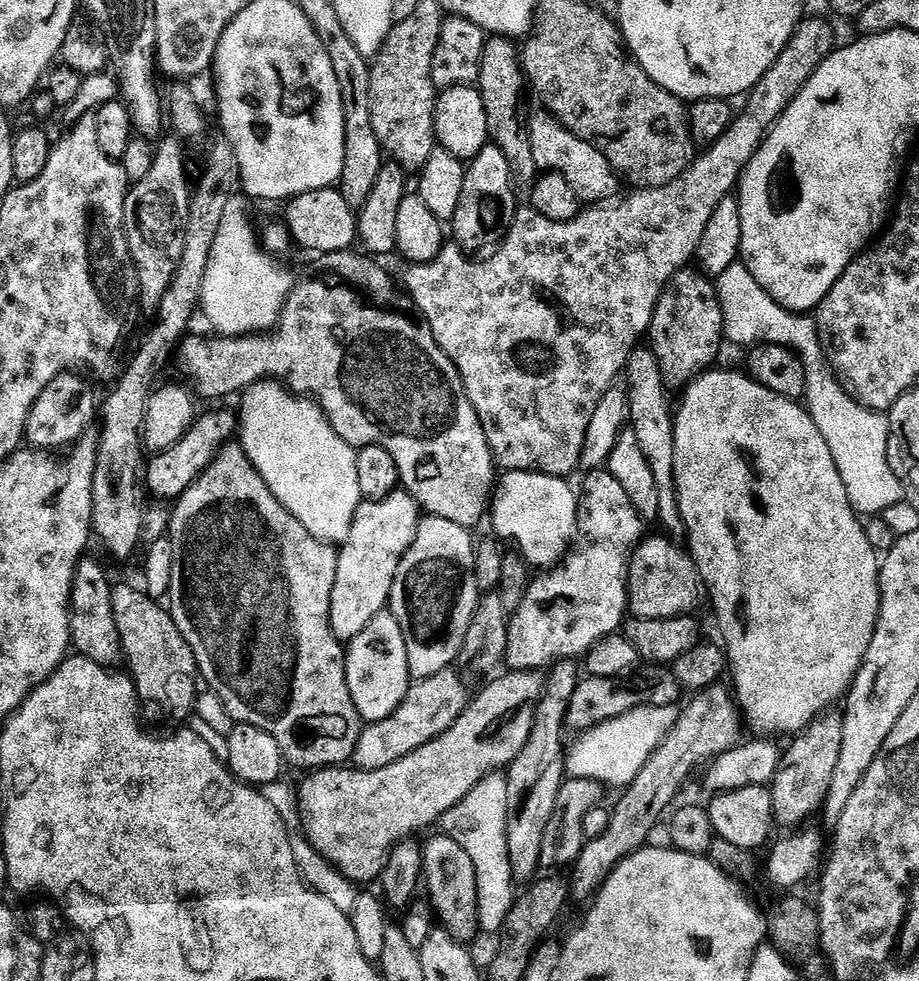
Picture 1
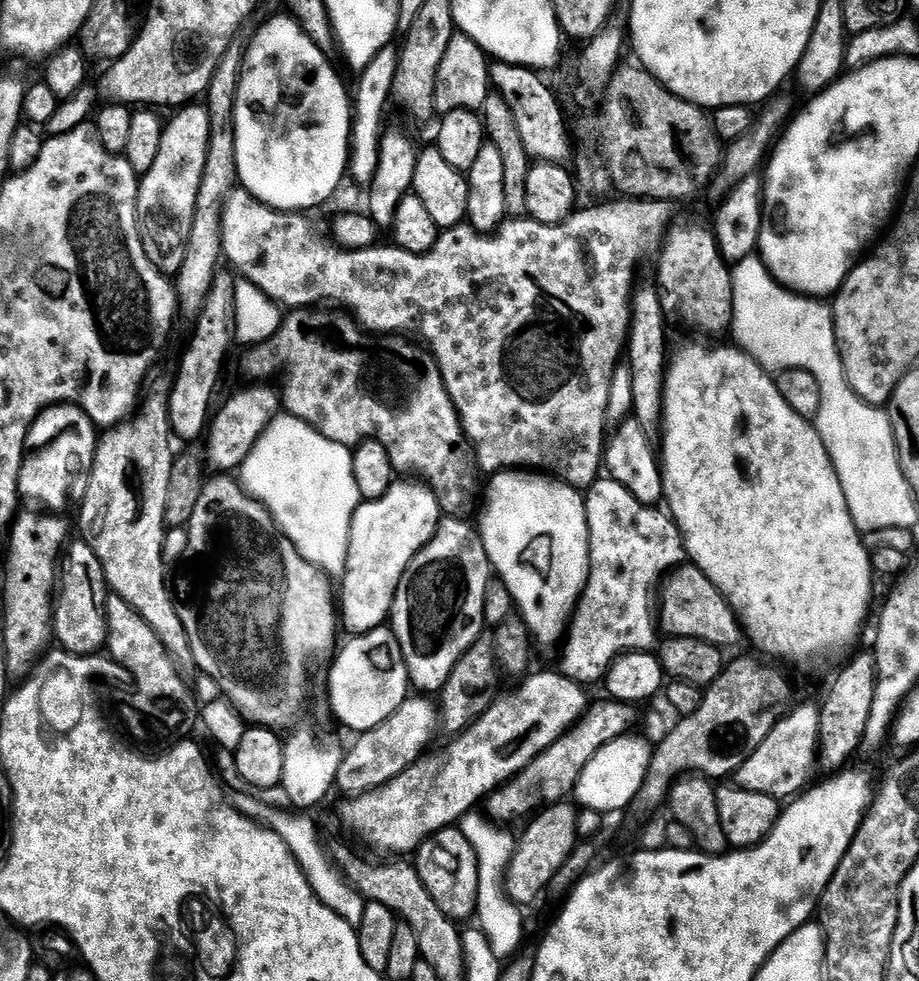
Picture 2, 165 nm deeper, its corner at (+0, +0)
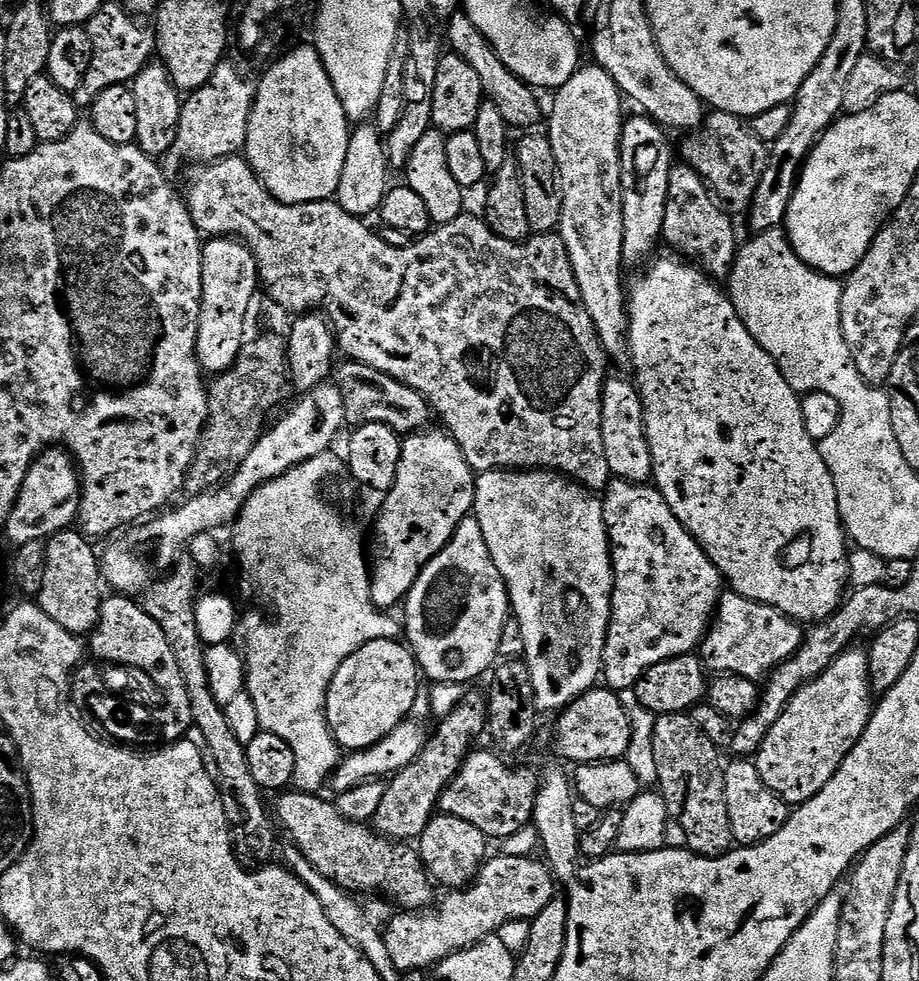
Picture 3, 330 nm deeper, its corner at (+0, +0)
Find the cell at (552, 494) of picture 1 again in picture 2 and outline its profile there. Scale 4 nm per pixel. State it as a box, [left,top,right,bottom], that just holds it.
[478,470,592,648]

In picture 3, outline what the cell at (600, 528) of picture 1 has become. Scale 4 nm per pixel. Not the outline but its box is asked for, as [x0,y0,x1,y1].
[602,478,722,690]

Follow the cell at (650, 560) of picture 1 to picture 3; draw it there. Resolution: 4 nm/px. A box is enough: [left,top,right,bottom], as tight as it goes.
[698,590,805,678]

